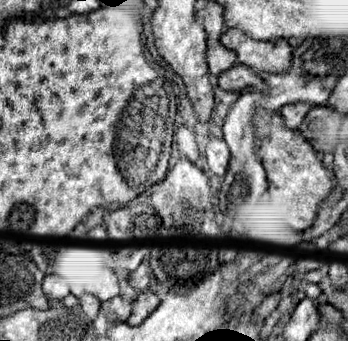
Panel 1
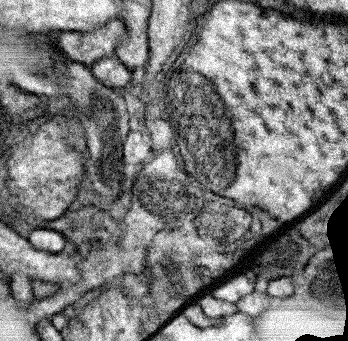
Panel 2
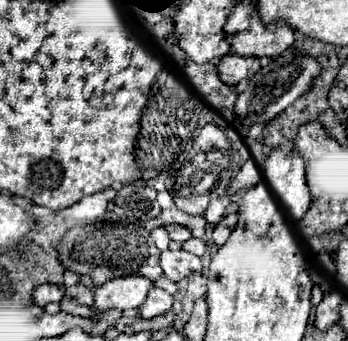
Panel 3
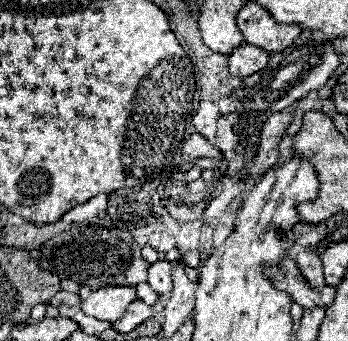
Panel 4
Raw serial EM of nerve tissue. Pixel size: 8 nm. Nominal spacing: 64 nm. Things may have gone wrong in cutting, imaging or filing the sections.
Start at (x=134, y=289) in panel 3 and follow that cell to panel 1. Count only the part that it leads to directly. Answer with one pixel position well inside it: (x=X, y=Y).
(x=103, y=285)

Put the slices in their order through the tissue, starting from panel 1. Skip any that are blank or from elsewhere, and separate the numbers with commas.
1, 2, 4, 3

